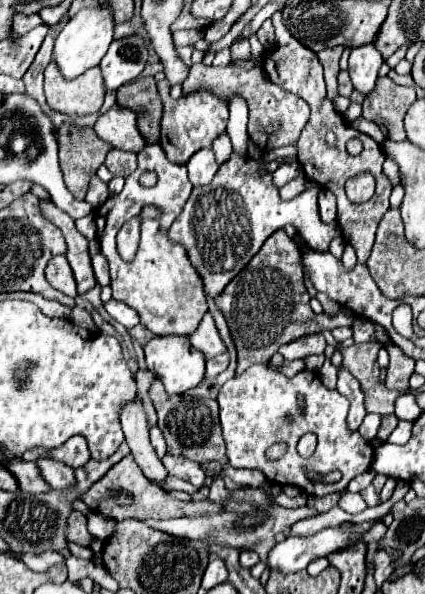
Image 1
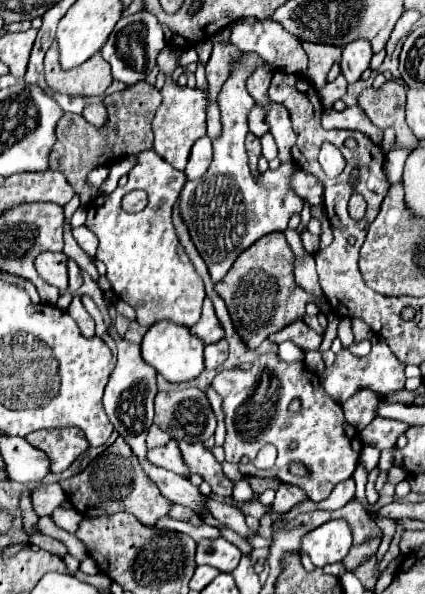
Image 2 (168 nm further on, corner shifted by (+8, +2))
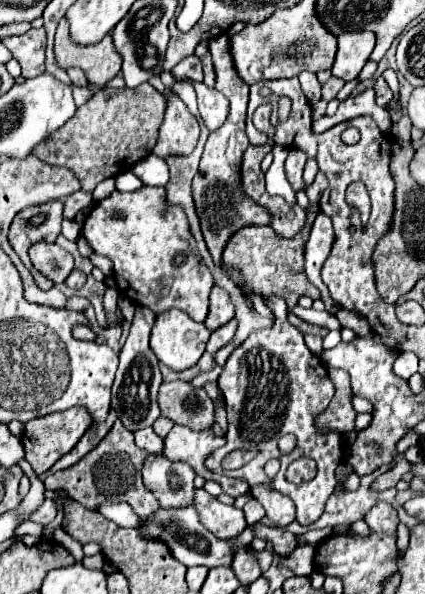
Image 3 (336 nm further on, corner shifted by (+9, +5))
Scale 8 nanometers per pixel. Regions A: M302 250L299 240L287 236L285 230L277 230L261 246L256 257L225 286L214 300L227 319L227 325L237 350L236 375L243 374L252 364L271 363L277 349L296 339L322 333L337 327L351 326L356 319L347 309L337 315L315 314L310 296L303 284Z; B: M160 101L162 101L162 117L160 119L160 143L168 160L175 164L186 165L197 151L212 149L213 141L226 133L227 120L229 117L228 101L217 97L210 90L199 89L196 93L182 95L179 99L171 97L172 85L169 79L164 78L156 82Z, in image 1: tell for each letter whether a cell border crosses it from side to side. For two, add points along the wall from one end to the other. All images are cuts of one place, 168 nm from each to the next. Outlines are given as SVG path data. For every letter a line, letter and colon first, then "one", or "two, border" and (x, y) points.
A: one
B: one

